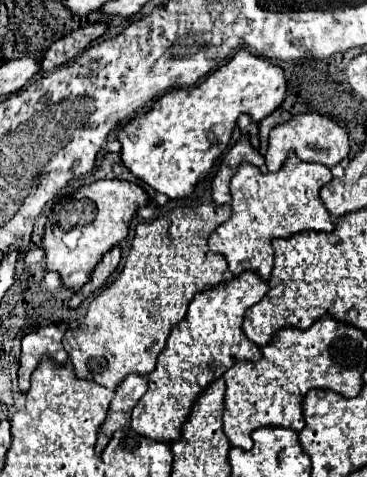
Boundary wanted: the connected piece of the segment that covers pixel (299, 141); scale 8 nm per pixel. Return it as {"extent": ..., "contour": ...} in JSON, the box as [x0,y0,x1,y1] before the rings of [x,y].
{"extent":[266,113,350,171],"contour":[[[304,113],[304,115],[292,117],[288,123],[276,125],[270,131],[270,145],[268,145],[268,153],[266,153],[268,171],[278,171],[290,151],[294,151],[302,161],[334,167],[348,157],[350,139],[348,139],[348,133],[342,127],[338,127],[334,121],[330,121],[328,117],[324,117],[320,113]]]}

